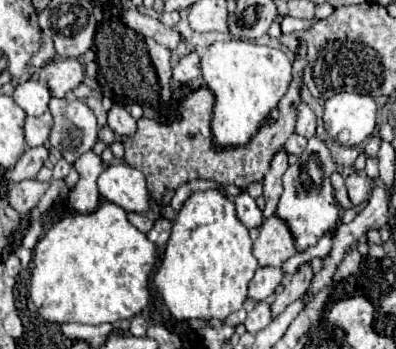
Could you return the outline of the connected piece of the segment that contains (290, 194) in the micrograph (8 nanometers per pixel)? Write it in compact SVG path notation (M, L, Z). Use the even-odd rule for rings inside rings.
M312 136L308 140L306 150L298 158L296 164L292 164L284 174L284 194L278 204L278 216L286 220L288 228L292 228L292 234L296 236L296 248L298 252L304 252L308 246L314 246L320 236L326 232L334 232L340 220L338 204L334 200L334 188L330 182L330 176L338 172L338 164L328 150L326 142Z

